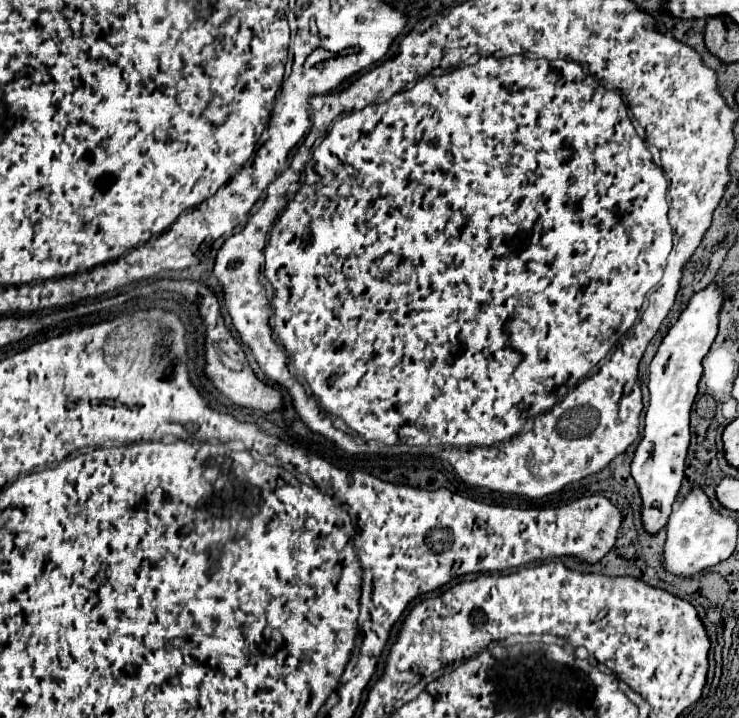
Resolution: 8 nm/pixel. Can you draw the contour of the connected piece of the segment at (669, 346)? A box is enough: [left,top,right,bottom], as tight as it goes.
[631,281,723,533]

